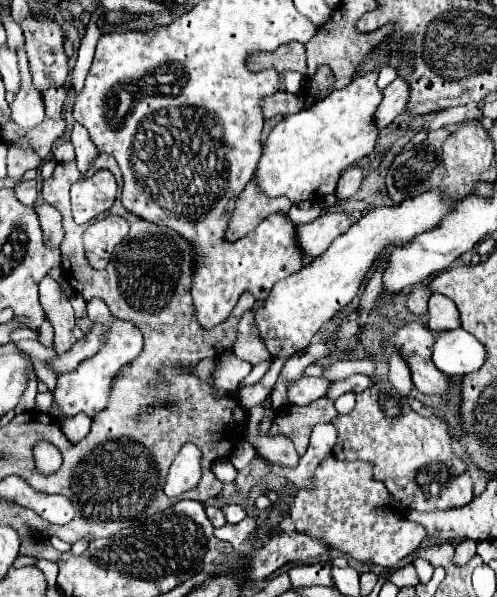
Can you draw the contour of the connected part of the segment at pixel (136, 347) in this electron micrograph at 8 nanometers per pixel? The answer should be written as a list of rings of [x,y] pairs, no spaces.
[[[94,298],[88,302],[87,314],[93,324],[102,324],[109,328],[109,337],[107,337],[105,347],[95,357],[83,361],[77,369],[73,369],[57,379],[57,389],[53,393],[53,399],[65,417],[77,415],[77,413],[87,413],[89,417],[93,417],[99,411],[103,411],[109,403],[109,395],[111,395],[117,373],[121,371],[121,367],[125,367],[133,359],[137,359],[139,353],[143,351],[143,335],[139,328],[132,323],[116,318],[103,300]]]

